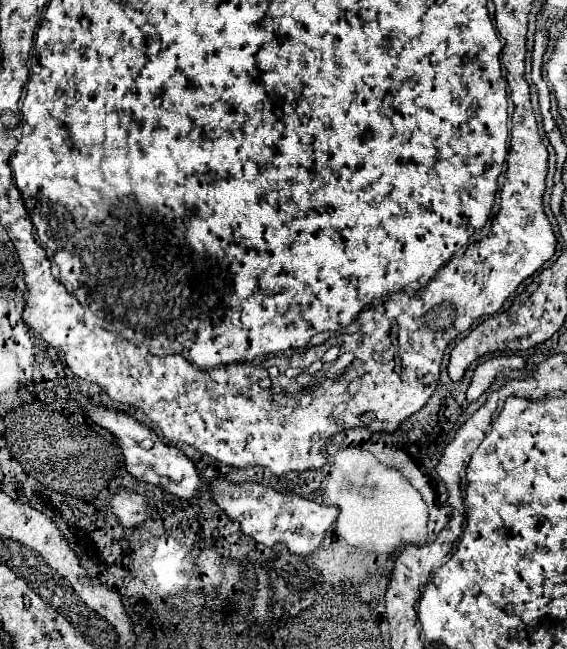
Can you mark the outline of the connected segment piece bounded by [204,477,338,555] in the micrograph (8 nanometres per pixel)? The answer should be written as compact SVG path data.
M216 477L212 481L204 479L204 485L210 491L214 503L232 521L238 521L248 537L266 547L274 547L274 543L284 543L296 555L310 555L312 551L316 551L324 539L326 529L336 521L338 515L336 507L320 505L294 493L280 493L270 485L260 485L256 481L230 483L222 477Z

